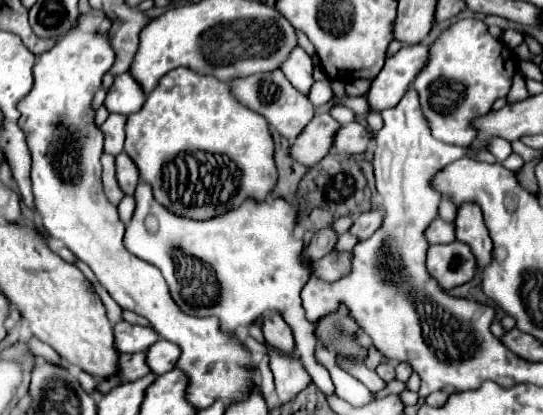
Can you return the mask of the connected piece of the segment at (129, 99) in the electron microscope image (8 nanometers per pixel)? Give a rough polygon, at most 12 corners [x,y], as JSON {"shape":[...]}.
{"shape":[[129,72],[107,90],[109,114],[129,116],[145,102]]}

